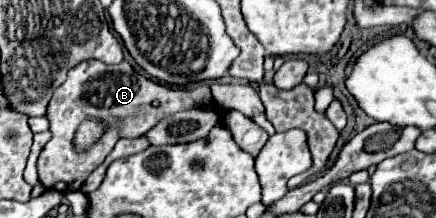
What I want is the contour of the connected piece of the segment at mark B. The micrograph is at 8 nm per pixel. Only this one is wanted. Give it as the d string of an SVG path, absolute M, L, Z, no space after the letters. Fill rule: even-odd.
M95 59L81 61L67 73L65 83L59 85L57 95L53 95L53 99L47 105L45 117L49 119L51 139L43 147L37 161L39 181L43 183L43 187L57 191L69 191L75 183L77 189L81 189L91 171L97 169L113 151L119 137L137 139L143 133L147 133L159 119L183 109L201 107L207 101L211 101L211 91L207 85L199 85L195 89L179 89L155 83L139 75L127 61L121 61L119 65L105 65ZM153 99L159 99L161 105L153 107ZM93 117L101 117L105 123L113 123L113 131L109 129L105 135L101 135L101 139L93 147L89 147L89 151L77 151L73 147L73 135L77 133L77 127L83 123L83 119Z

